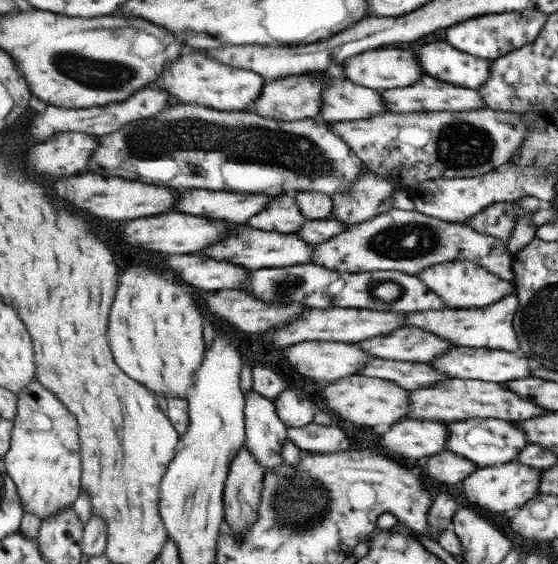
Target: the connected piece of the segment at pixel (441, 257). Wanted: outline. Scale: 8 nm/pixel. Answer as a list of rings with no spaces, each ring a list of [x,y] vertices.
[[[390,209],[372,220],[348,226],[342,234],[316,245],[313,252],[314,263],[354,274],[395,270],[419,275],[429,266],[463,260],[481,264],[504,280],[516,278],[513,253],[499,238],[482,234],[466,222],[448,222],[416,210]]]

